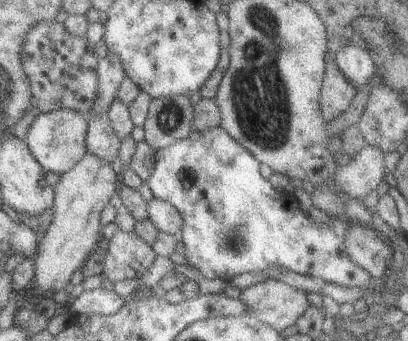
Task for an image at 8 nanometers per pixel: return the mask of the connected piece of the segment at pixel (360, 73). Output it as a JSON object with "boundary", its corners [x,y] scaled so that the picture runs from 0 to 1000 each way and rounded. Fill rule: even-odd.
{"boundary":[[[843,129],[831,135],[821,152],[819,188],[846,235],[855,240],[870,261],[890,246],[900,246],[900,235],[914,223],[922,194],[904,164],[904,150],[865,129]]]}

